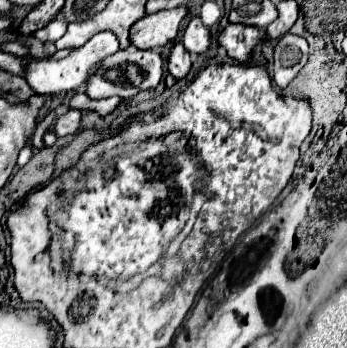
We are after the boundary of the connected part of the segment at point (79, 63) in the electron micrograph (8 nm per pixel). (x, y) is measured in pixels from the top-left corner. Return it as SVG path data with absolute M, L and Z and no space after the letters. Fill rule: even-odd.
M101 31L101 33L93 35L79 49L73 49L65 59L59 59L59 61L51 61L51 59L35 61L33 59L33 61L29 61L27 63L27 83L31 85L31 89L35 93L43 93L43 95L57 95L57 93L75 91L83 83L87 83L87 77L91 77L91 73L97 69L99 61L103 61L103 57L109 57L117 49L119 49L117 35L113 31Z

